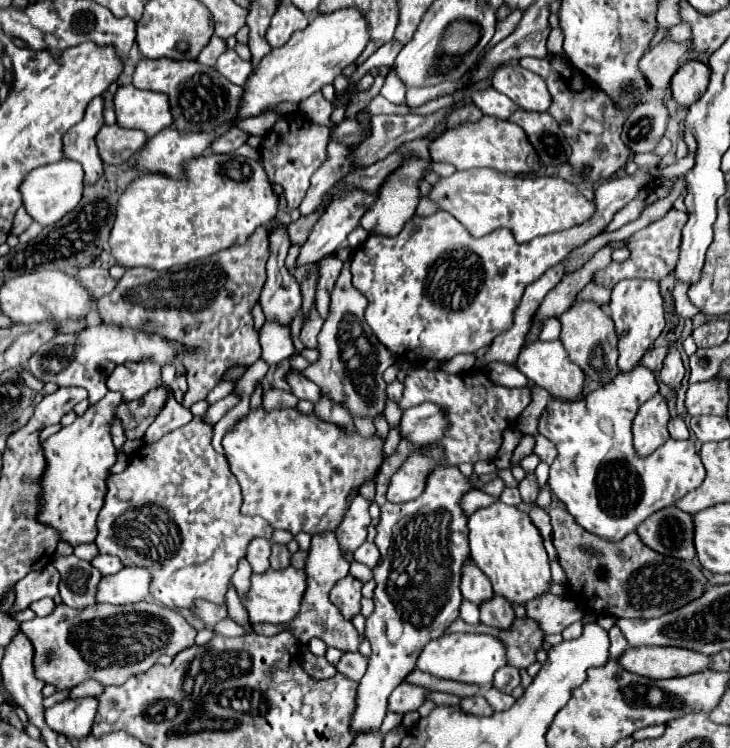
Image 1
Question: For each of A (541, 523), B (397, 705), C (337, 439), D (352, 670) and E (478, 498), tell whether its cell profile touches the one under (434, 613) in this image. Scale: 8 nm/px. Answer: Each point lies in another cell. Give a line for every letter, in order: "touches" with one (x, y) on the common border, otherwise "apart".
A: apart
B: touches (391, 692)
C: touches (378, 468)
D: touches (366, 670)
E: touches (461, 504)

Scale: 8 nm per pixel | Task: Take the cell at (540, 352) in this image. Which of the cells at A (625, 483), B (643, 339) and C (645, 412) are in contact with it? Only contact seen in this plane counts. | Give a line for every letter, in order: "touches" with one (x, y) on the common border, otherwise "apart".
A: touches (566, 400)
B: apart
C: apart

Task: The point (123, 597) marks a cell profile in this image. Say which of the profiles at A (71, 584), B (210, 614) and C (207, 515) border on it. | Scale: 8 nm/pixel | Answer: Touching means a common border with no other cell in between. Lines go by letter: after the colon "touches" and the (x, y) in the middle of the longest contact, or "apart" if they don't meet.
A: touches (97, 590)
B: apart
C: touches (147, 571)

